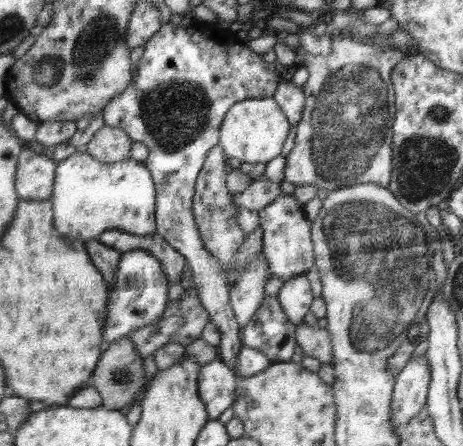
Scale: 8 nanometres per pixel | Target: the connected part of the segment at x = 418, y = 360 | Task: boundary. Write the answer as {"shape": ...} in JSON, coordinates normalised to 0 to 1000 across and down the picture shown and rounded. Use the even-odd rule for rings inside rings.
{"shape":[[[905,798],[883,805],[866,836],[853,845],[847,895],[847,953],[875,955],[918,910],[918,892],[927,892],[931,827],[922,800]]]}

